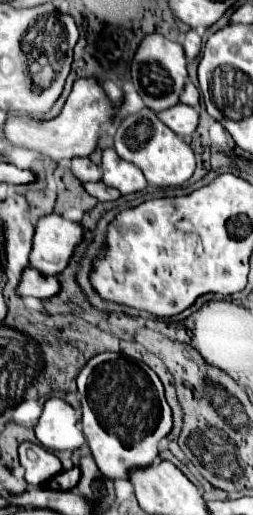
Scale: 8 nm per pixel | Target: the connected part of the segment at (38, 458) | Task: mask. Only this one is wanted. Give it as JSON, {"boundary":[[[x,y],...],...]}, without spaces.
{"boundary":[[[23,442],[19,446],[19,458],[21,466],[25,468],[25,480],[31,486],[43,486],[45,482],[49,482],[49,478],[63,470],[59,458],[39,444]]]}

